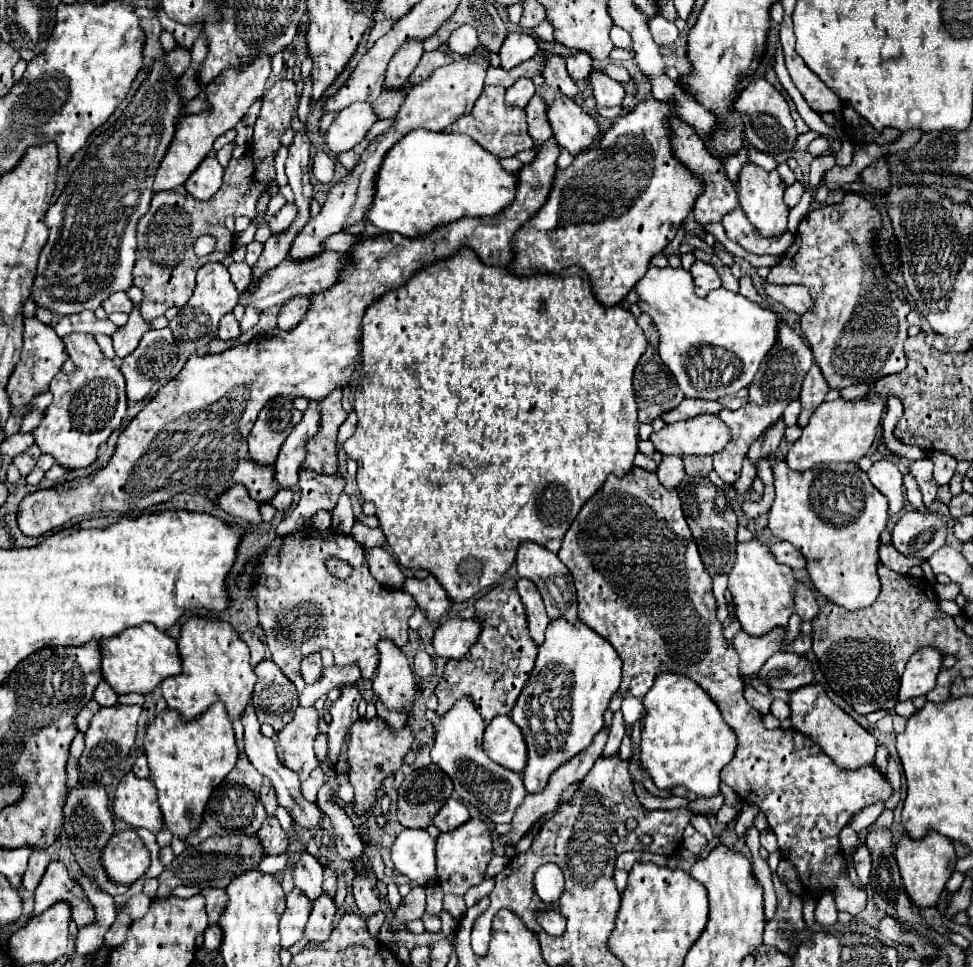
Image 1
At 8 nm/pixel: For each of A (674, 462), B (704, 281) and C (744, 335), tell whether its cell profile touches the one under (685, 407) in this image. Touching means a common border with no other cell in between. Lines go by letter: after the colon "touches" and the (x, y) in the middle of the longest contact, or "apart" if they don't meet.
A: apart
B: apart
C: touches (702, 399)

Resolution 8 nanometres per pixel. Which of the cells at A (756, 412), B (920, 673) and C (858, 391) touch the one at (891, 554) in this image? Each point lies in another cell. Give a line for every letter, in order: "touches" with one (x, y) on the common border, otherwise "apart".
A: apart
B: apart
C: apart

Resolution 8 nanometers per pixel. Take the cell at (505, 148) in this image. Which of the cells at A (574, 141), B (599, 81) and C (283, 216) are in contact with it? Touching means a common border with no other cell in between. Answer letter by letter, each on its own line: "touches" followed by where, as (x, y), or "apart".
A: apart
B: apart
C: apart

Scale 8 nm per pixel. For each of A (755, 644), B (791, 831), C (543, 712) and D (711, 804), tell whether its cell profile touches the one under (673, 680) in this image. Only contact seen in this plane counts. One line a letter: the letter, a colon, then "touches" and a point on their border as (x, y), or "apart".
A: apart
B: touches (712, 701)
C: apart
D: touches (709, 797)

